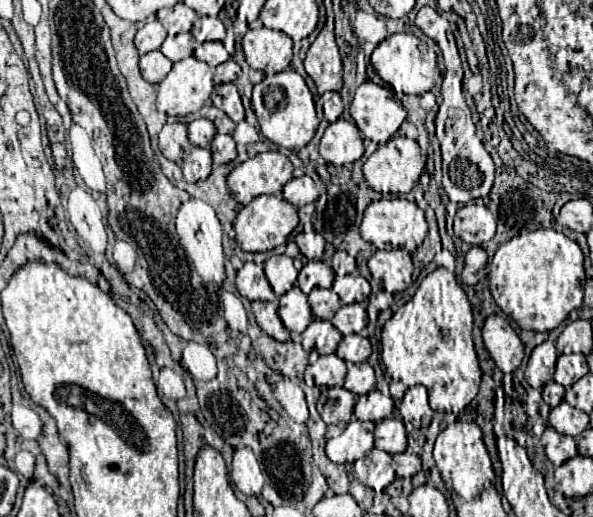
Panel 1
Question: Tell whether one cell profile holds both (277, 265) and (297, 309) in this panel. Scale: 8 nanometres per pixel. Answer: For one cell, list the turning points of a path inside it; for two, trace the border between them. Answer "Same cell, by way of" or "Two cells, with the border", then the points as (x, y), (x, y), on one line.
Two cells, with the border (278, 298), (286, 294), (286, 292), (288, 292), (288, 290), (291, 290), (296, 284)

